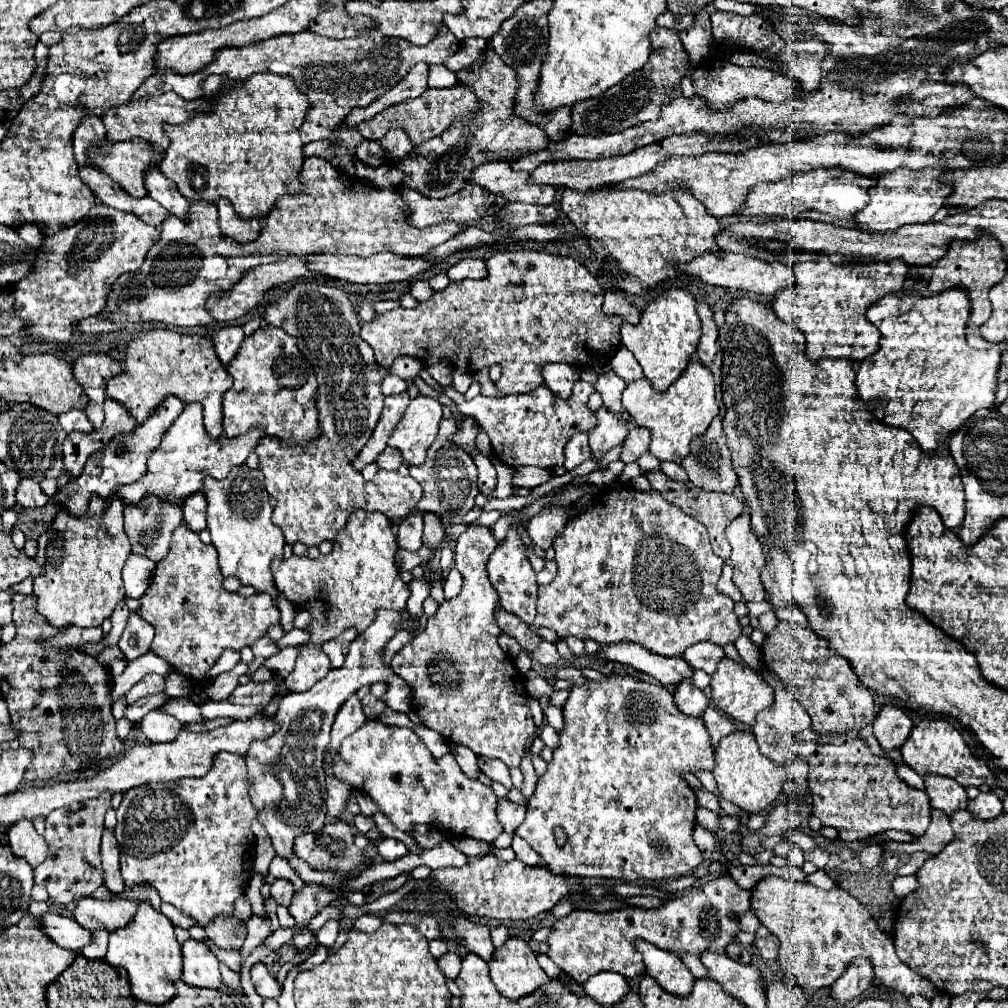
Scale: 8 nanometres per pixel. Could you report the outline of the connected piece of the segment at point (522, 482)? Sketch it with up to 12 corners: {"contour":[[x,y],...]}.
{"contour":[[515,469],[513,487],[533,489],[552,478],[547,469]]}

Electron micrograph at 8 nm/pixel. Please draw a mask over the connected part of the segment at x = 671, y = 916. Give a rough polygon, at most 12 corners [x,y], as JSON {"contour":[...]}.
{"contour":[[718,877],[656,909],[572,911],[548,957],[578,985],[646,975],[636,939],[724,953],[750,891]]}

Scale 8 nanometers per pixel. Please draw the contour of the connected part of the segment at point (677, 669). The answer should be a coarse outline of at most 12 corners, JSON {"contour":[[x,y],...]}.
{"contour":[[630,643],[600,653],[630,665],[662,685],[678,685],[694,669],[680,657],[662,655]]}

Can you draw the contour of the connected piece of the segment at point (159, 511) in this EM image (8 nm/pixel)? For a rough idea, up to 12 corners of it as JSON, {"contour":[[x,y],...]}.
{"contour":[[124,509],[132,553],[160,561],[182,509]]}

